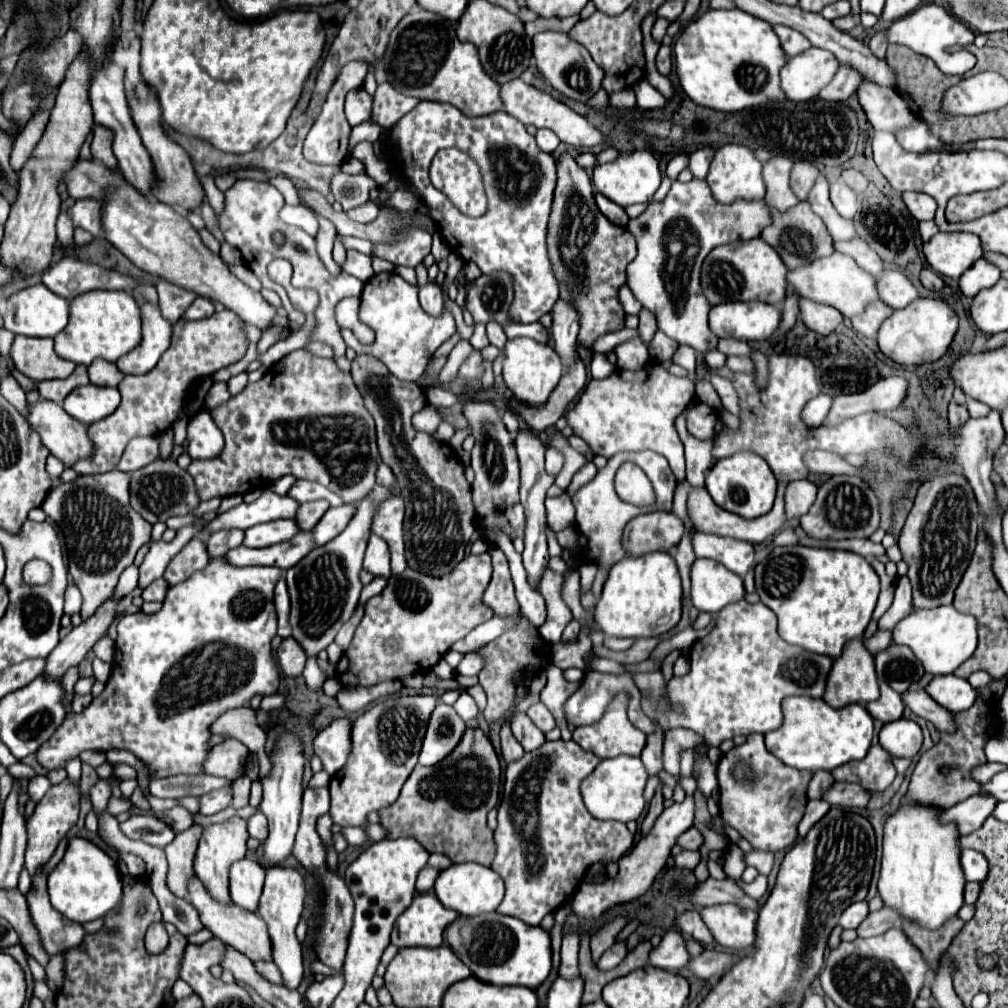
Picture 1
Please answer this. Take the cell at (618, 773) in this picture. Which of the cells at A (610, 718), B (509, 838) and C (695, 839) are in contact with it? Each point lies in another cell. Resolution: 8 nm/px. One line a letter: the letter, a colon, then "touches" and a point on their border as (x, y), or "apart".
A: touches (620, 755)
B: touches (585, 804)
C: apart

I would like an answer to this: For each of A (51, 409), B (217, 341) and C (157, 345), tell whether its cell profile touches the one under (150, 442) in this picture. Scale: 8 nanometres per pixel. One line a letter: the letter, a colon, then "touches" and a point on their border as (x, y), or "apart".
A: apart
B: touches (129, 441)
C: apart

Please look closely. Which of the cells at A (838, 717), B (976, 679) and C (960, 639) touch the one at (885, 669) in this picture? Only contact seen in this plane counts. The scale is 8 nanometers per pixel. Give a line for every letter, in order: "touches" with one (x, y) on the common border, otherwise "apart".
A: apart
B: apart
C: touches (913, 654)

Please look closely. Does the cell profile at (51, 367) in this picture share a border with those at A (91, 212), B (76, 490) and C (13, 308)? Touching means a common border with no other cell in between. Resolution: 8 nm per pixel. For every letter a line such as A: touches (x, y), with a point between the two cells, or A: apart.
A: apart
B: apart
C: touches (35, 337)

